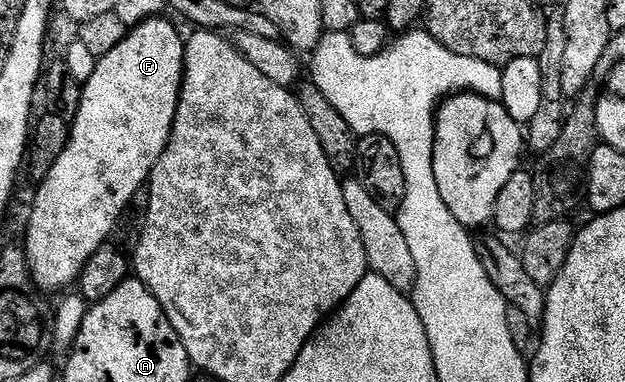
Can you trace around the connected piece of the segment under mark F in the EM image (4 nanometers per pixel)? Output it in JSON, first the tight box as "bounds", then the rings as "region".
{"bounds":[23,16,186,295],"region":[[[164,16],[153,17],[149,21],[143,22],[141,25],[137,26],[137,28],[130,28],[128,32],[125,34],[125,38],[123,39],[123,43],[119,43],[119,47],[114,47],[112,51],[107,51],[107,55],[103,55],[102,57],[97,58],[97,66],[95,67],[95,71],[91,75],[91,79],[87,79],[83,82],[83,88],[81,90],[81,102],[79,103],[79,111],[75,115],[75,119],[71,122],[71,128],[69,130],[69,142],[67,143],[67,147],[63,151],[63,155],[59,155],[59,159],[55,163],[55,167],[51,167],[51,175],[49,178],[43,182],[40,182],[36,186],[37,189],[37,198],[33,201],[33,210],[29,213],[29,226],[25,229],[25,242],[23,242],[23,248],[25,250],[25,254],[27,255],[27,263],[29,264],[29,270],[31,271],[31,275],[33,276],[33,281],[36,283],[37,288],[41,290],[42,293],[46,295],[54,295],[53,293],[60,294],[62,291],[60,289],[65,289],[69,284],[76,282],[78,278],[80,278],[81,272],[83,271],[83,267],[87,263],[87,259],[91,259],[91,255],[95,255],[95,251],[99,251],[99,247],[103,244],[106,244],[114,236],[117,221],[121,218],[121,212],[125,210],[127,207],[127,203],[131,203],[131,199],[135,194],[138,193],[139,190],[146,188],[147,182],[149,180],[149,174],[152,173],[153,168],[155,167],[155,163],[159,158],[163,155],[163,151],[167,147],[167,143],[169,142],[169,136],[171,135],[171,131],[173,130],[173,124],[175,123],[175,111],[177,110],[177,104],[179,103],[179,95],[181,94],[181,84],[183,83],[183,75],[185,74],[185,43],[186,38],[181,37],[181,33],[176,29],[175,26],[172,25],[169,21],[164,21]]]}

